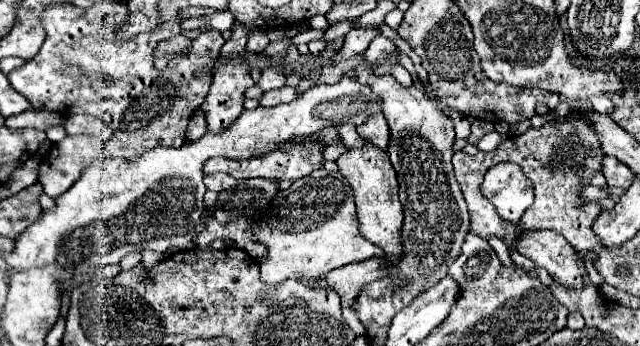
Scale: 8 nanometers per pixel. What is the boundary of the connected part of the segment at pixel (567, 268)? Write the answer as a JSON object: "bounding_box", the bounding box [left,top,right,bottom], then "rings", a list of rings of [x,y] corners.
{"bounding_box":[516,231,584,287],"rings":[[[524,231],[516,249],[536,265],[544,267],[562,285],[582,287],[584,279],[578,269],[578,253],[556,231]]]}

